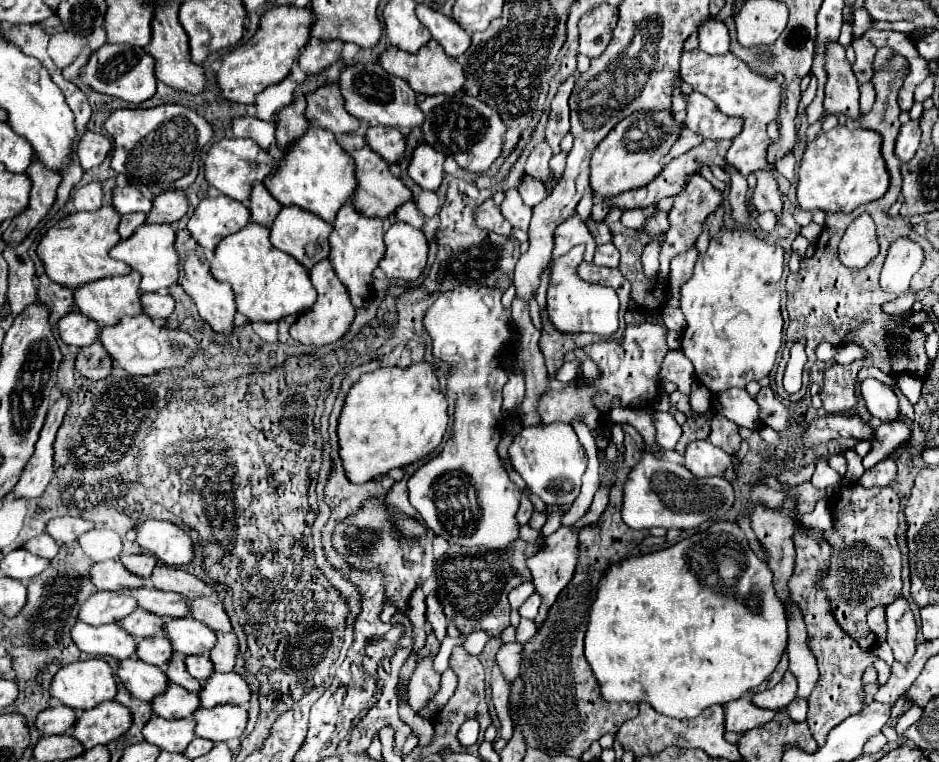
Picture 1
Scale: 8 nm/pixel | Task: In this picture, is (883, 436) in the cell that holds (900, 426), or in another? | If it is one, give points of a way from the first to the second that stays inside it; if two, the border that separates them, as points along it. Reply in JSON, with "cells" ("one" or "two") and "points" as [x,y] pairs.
{"cells":"one","points":[[894,436]]}

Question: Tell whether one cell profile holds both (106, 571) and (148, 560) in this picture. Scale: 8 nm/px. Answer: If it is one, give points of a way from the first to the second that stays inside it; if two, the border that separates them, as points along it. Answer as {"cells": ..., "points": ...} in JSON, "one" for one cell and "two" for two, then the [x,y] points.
{"cells":"two","points":[[122,563],[128,571],[131,571],[132,573],[139,575],[139,578],[144,578],[147,582]]}

